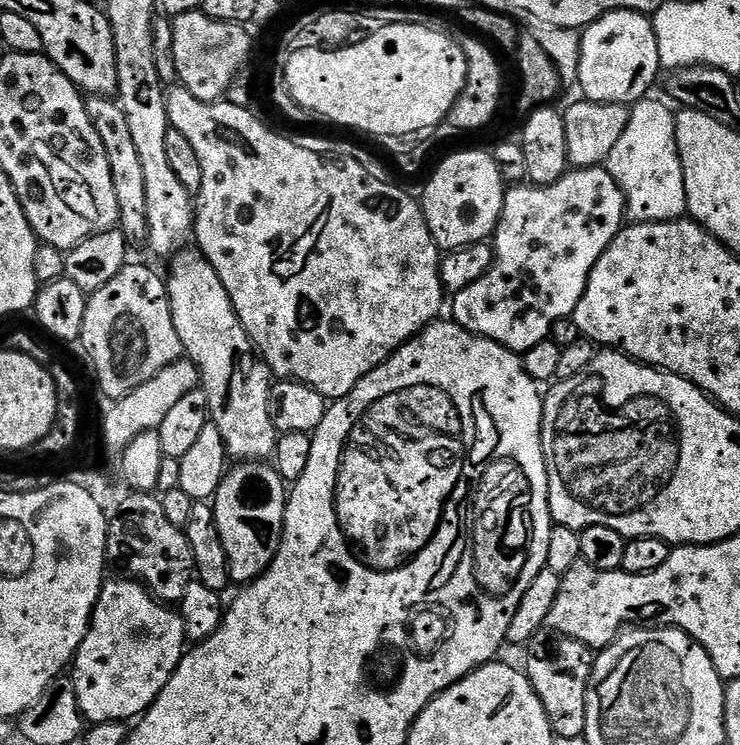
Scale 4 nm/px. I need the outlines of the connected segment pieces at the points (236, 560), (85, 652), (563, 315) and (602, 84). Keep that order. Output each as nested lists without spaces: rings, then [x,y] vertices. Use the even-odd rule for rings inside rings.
[[[258,460],[236,462],[225,471],[214,497],[218,532],[226,546],[228,578],[233,585],[251,584],[268,569],[284,537],[289,489],[271,463]]]
[[[131,578],[120,579],[124,580],[109,579],[105,583],[92,615],[92,625],[88,628],[86,638],[82,638],[82,646],[78,646],[76,659],[70,665],[70,679],[78,694],[78,706],[85,721],[92,726],[116,721],[128,722],[143,716],[158,693],[170,682],[186,651],[184,620],[179,611],[157,600],[143,584]]]
[[[607,167],[577,168],[557,184],[520,187],[524,186],[512,186],[505,191],[500,223],[494,233],[490,270],[474,286],[466,286],[466,290],[455,293],[450,300],[450,316],[455,323],[517,354],[529,352],[549,339],[553,335],[552,327],[575,313],[582,294],[588,289],[592,267],[626,224],[624,195]]]
[[[607,12],[593,24],[583,29],[581,38],[581,62],[579,90],[583,99],[593,100],[599,104],[637,104],[645,99],[656,80],[656,75],[662,72],[660,55],[658,54],[658,38],[654,34],[651,19],[642,12]]]

